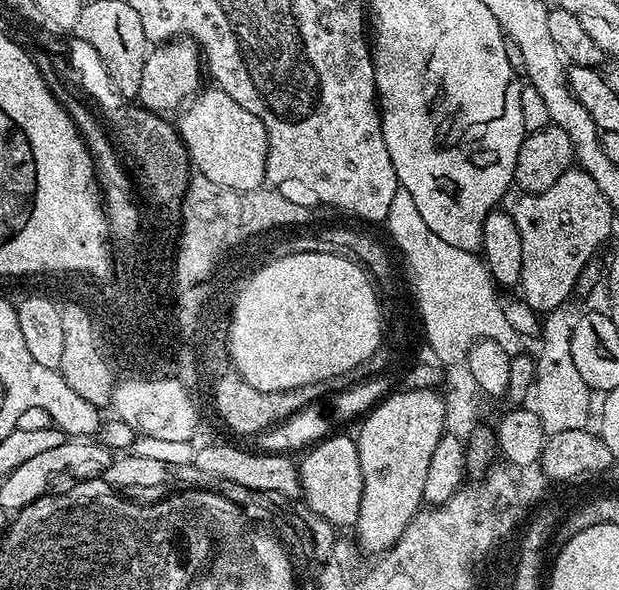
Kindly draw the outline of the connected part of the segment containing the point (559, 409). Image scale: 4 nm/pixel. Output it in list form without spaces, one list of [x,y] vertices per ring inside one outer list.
[[[570,299],[544,314],[539,334],[538,353],[535,353],[535,380],[533,392],[528,396],[529,409],[541,422],[544,436],[550,437],[571,429],[585,429],[590,423],[592,391],[579,375],[571,357],[570,339],[578,325],[583,307],[578,300]]]

